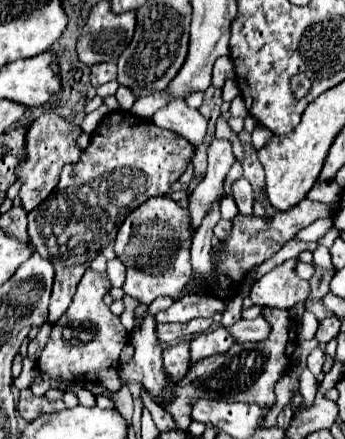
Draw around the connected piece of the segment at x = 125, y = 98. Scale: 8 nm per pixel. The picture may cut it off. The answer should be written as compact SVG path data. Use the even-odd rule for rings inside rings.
M119 86L115 98L119 100L119 104L121 104L123 110L129 110L133 106L133 102L135 102L135 94L129 88L125 88L125 86Z

